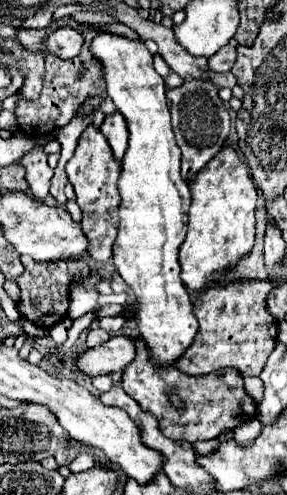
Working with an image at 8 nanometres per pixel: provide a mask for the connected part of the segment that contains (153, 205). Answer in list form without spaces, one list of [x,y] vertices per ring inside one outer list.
[[[101,32],[101,36],[93,38],[91,52],[97,60],[101,60],[105,68],[107,94],[115,102],[117,110],[125,116],[125,122],[129,128],[129,148],[121,162],[123,170],[117,180],[117,188],[121,194],[121,204],[118,210],[121,220],[119,220],[117,242],[113,246],[113,262],[121,278],[133,288],[137,296],[135,318],[137,318],[139,332],[151,350],[151,358],[161,366],[169,366],[193,342],[199,330],[199,322],[193,316],[193,304],[179,278],[179,264],[177,264],[179,246],[183,244],[185,232],[187,232],[187,212],[191,204],[191,192],[189,192],[187,182],[179,174],[181,152],[179,152],[179,146],[175,144],[175,136],[171,130],[171,116],[169,116],[169,106],[165,98],[165,82],[155,72],[153,54],[145,48],[143,42],[133,42],[125,36]]]

